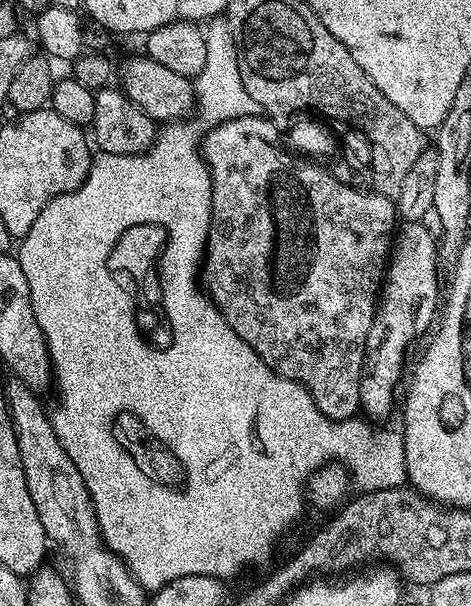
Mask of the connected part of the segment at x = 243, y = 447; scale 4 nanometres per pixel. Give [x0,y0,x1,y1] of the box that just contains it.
[17,18,407,590]

